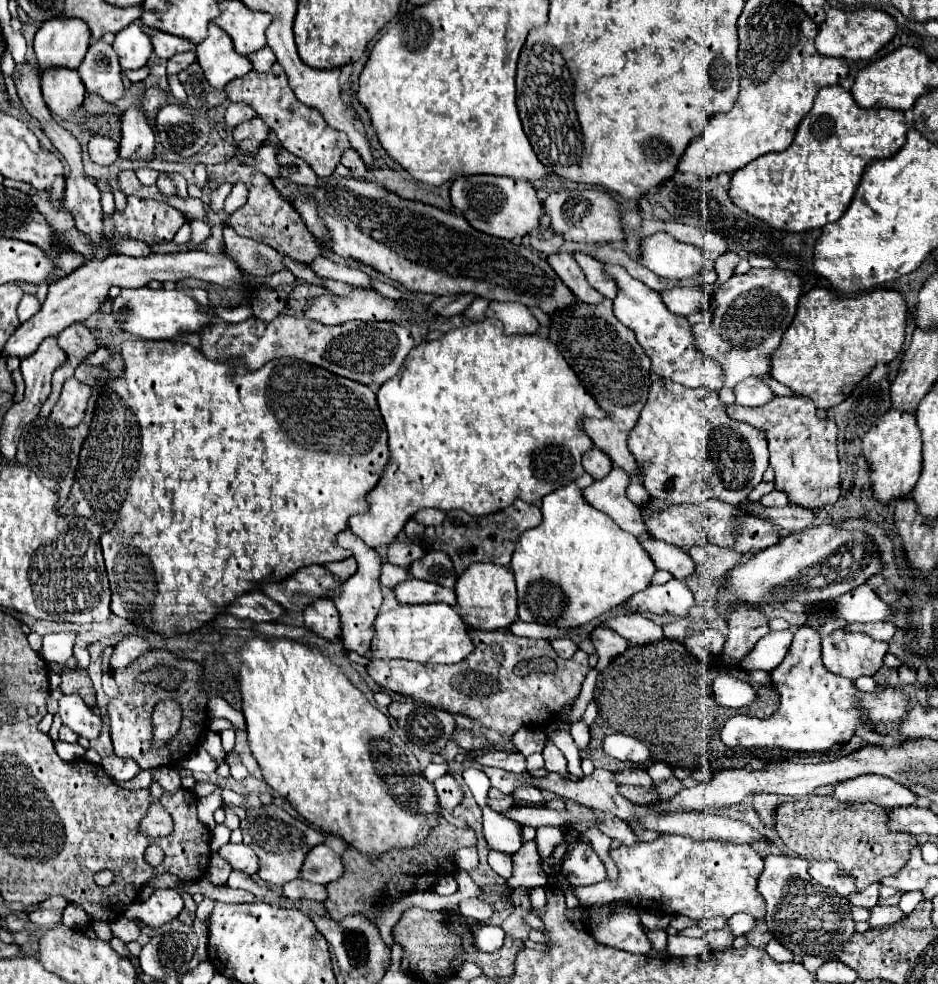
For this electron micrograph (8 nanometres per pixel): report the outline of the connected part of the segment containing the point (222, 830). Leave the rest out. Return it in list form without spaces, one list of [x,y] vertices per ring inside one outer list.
[[[217,824],[211,830],[210,849],[212,852],[217,852],[223,845],[230,841],[231,830],[224,824]]]

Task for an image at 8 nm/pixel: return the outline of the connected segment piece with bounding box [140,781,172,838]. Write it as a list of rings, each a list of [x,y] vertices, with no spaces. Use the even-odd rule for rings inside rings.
[[[153,781],[149,790],[152,794],[152,802],[146,818],[140,824],[140,830],[142,830],[142,834],[146,834],[150,838],[168,836],[170,830],[172,830],[172,818],[160,806],[160,796],[164,793],[164,789],[157,782]]]

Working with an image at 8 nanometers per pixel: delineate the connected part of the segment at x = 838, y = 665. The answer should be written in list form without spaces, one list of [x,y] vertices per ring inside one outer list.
[[[842,628],[822,638],[822,662],[826,670],[848,680],[874,676],[886,652],[888,642],[874,642],[868,634],[852,634]]]

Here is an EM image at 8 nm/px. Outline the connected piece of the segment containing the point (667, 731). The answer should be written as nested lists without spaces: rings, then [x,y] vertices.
[[[660,640],[660,642],[656,642],[656,644],[630,646],[624,654],[616,656],[614,660],[610,660],[608,668],[606,668],[604,672],[600,672],[600,674],[598,674],[596,688],[594,688],[594,702],[596,702],[596,706],[598,706],[598,718],[596,718],[596,720],[594,720],[594,724],[590,726],[590,744],[588,744],[588,746],[586,746],[586,750],[582,752],[582,758],[590,758],[590,760],[594,762],[594,766],[598,766],[598,768],[606,768],[606,770],[610,770],[610,772],[622,770],[622,768],[626,766],[626,762],[620,762],[620,760],[616,760],[616,758],[608,756],[608,754],[604,754],[604,750],[602,750],[602,740],[604,740],[604,736],[614,734],[614,732],[620,732],[620,734],[632,736],[632,738],[636,738],[636,740],[640,740],[640,742],[644,742],[644,744],[648,746],[648,750],[650,750],[650,758],[648,758],[646,766],[648,766],[648,764],[652,764],[652,762],[664,762],[664,764],[668,764],[668,766],[672,766],[672,768],[704,770],[704,772],[712,772],[712,774],[714,774],[714,772],[724,770],[724,768],[744,768],[744,766],[750,762],[750,758],[752,758],[752,756],[758,756],[758,758],[762,758],[764,762],[768,762],[770,758],[788,758],[788,752],[782,752],[782,750],[766,750],[766,748],[762,748],[762,750],[738,750],[738,748],[728,748],[726,744],[722,744],[722,740],[720,740],[720,730],[722,730],[724,722],[726,722],[730,716],[734,716],[734,714],[752,714],[752,716],[758,716],[758,718],[770,718],[770,714],[778,708],[778,690],[768,688],[768,686],[766,686],[766,688],[762,688],[762,690],[756,690],[756,700],[754,700],[752,704],[744,706],[744,708],[726,708],[726,706],[720,706],[720,704],[714,700],[712,680],[714,680],[718,674],[722,674],[722,672],[726,672],[726,674],[734,674],[736,678],[742,678],[742,680],[748,680],[748,674],[746,674],[744,670],[716,670],[716,668],[704,668],[704,666],[702,666],[702,660],[698,660],[694,654],[690,654],[690,652],[684,648],[684,644],[680,644],[680,642],[676,642],[676,640]]]

